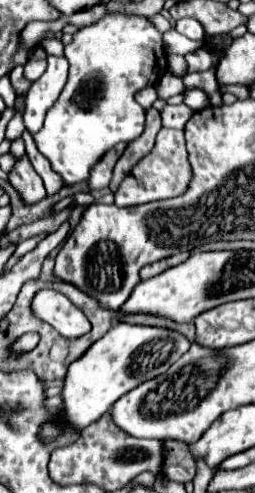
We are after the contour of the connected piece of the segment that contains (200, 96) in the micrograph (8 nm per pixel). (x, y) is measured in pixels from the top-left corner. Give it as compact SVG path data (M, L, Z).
M185 89L183 103L193 111L201 111L207 107L207 93L203 89Z

